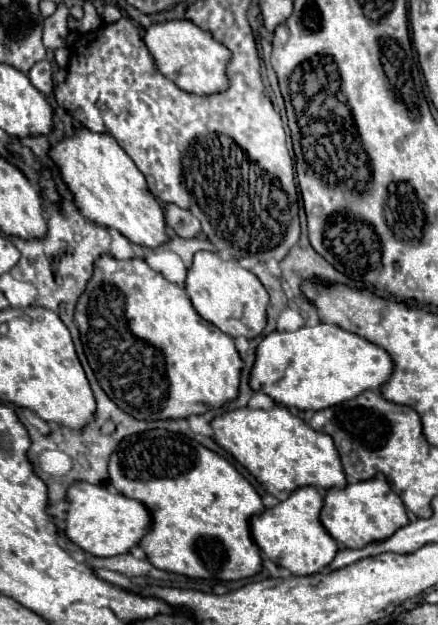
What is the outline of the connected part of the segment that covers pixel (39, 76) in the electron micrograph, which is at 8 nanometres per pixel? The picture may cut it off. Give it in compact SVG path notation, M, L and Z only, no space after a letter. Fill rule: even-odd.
M38 61L38 63L28 71L28 79L30 79L30 83L32 83L42 95L50 95L52 89L54 89L52 71L50 71L50 63L48 63L48 61Z

